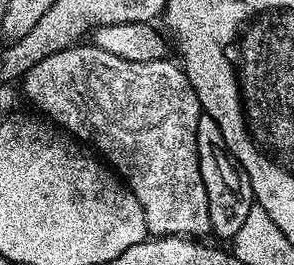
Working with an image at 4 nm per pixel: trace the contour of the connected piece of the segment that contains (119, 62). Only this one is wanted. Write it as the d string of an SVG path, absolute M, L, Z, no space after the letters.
M95 46L82 47L65 48L36 62L20 81L21 95L26 95L47 116L43 116L47 121L104 157L105 163L121 177L136 202L140 202L146 230L151 237L209 237L208 194L204 190L204 180L200 178L196 154L196 130L204 113L185 72L170 58L134 62Z

